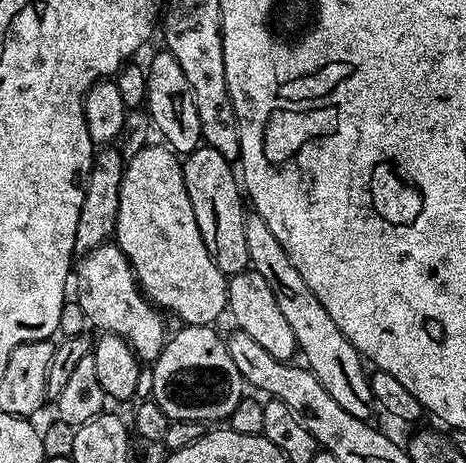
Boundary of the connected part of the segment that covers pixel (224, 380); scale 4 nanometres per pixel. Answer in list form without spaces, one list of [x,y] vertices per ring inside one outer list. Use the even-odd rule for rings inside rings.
[[[185,324],[177,333],[170,335],[165,341],[165,349],[159,354],[159,358],[152,361],[151,368],[153,368],[153,392],[151,392],[151,399],[157,403],[163,410],[163,414],[169,416],[170,421],[174,420],[200,420],[202,422],[210,422],[209,420],[221,420],[217,422],[228,421],[231,410],[235,410],[235,406],[239,406],[242,396],[246,395],[247,385],[245,380],[239,374],[239,370],[235,366],[235,362],[231,362],[231,354],[227,350],[223,336],[216,332],[216,327],[207,324]]]

